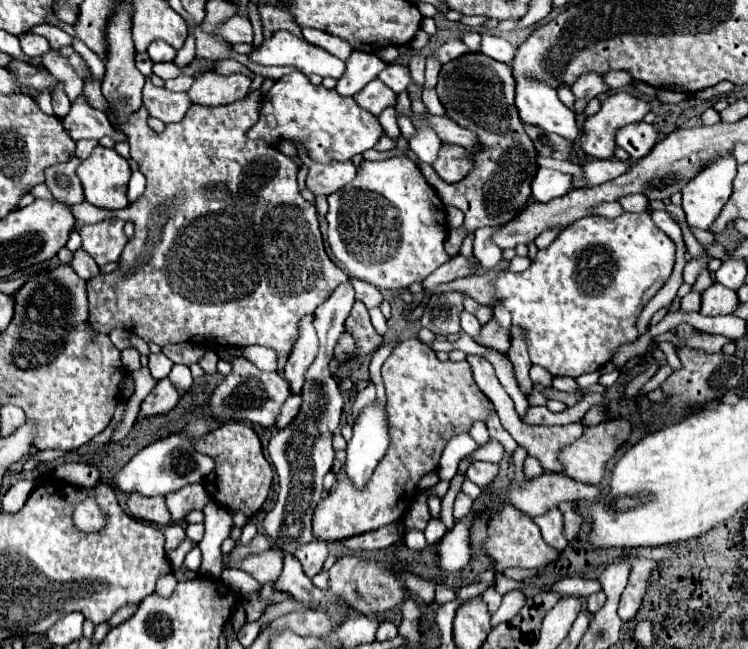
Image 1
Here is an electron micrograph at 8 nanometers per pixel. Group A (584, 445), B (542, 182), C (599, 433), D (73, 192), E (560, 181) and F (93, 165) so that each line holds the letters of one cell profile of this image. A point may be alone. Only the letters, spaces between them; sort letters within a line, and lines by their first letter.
A C
B E
D
F

